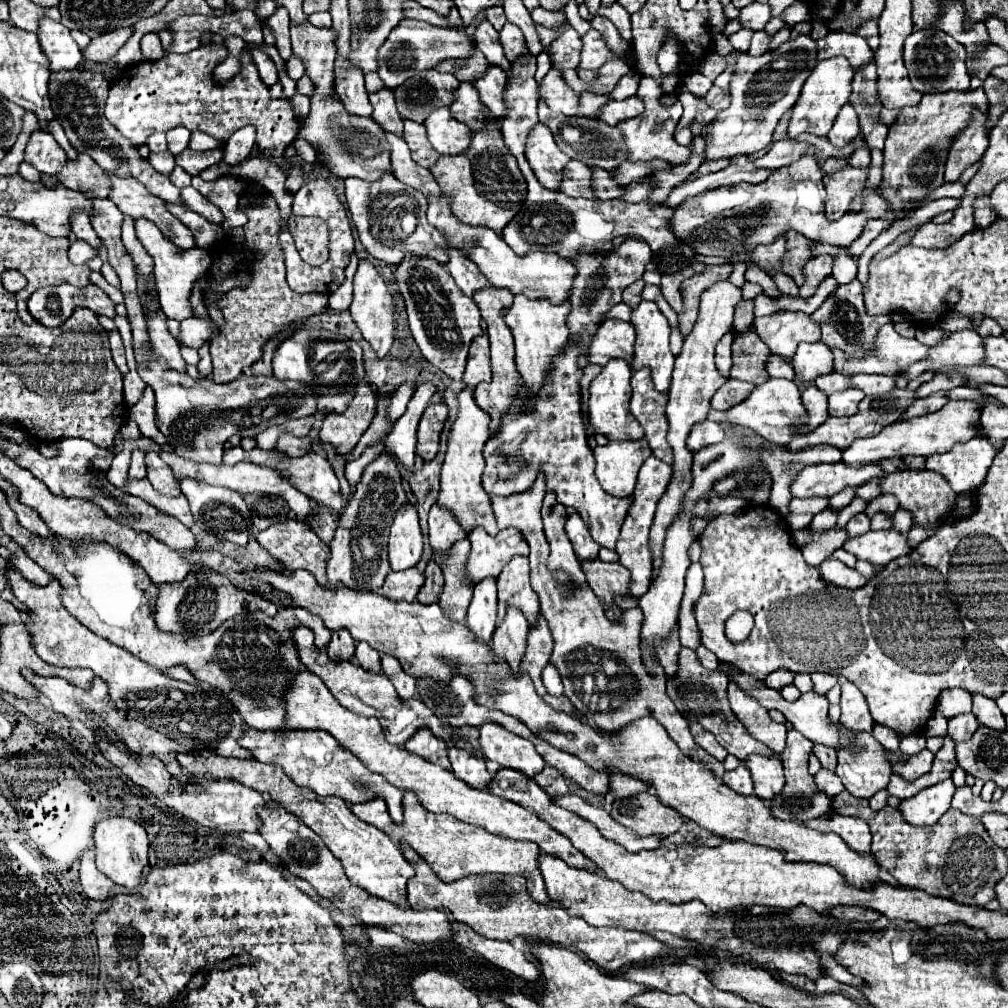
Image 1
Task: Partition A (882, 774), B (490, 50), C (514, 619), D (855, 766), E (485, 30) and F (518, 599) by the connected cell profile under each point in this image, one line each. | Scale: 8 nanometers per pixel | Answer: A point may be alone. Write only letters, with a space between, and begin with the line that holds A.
A D
B E
C
F

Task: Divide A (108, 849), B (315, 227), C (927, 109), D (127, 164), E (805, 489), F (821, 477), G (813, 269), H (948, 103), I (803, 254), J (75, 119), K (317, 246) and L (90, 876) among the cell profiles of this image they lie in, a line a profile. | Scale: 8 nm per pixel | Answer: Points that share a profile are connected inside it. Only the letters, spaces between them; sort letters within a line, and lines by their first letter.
A
B K
C H
D J
E F
G
I
L

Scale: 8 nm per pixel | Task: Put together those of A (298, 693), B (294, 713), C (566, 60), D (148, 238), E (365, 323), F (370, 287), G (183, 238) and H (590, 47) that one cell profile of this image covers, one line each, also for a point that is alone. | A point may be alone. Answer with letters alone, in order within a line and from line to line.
A B
C
D
E F
G
H

